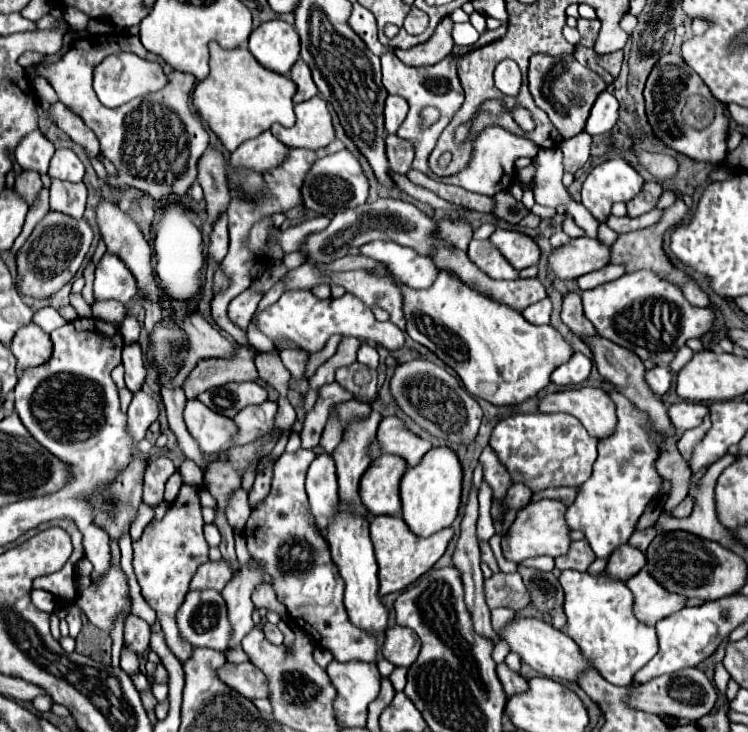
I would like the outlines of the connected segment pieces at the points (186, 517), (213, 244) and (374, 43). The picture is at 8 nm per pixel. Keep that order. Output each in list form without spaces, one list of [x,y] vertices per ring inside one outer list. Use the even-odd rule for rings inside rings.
[[[182,486],[176,500],[166,510],[164,518],[152,520],[144,528],[142,536],[132,542],[132,548],[134,548],[132,566],[136,572],[138,584],[142,588],[142,596],[150,604],[150,608],[156,612],[162,624],[164,640],[182,664],[192,656],[194,646],[190,646],[190,642],[186,642],[180,636],[176,626],[176,612],[180,604],[184,602],[184,596],[188,592],[188,584],[194,572],[198,570],[200,564],[208,560],[208,542],[204,540],[202,526],[204,526],[204,520],[200,514],[198,490],[190,490],[190,486]]]
[[[220,214],[218,220],[212,224],[210,232],[210,256],[220,262],[226,256],[228,250],[228,216]]]
[[[358,2],[352,4],[352,14],[348,18],[348,24],[356,30],[356,34],[364,40],[364,44],[376,54],[382,56],[384,52],[392,52],[394,48],[380,44],[378,34],[376,34],[376,18],[370,10],[366,10],[364,6],[360,6]]]

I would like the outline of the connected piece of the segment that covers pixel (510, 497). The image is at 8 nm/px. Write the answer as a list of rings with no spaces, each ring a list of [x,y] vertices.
[[[512,484],[510,490],[506,492],[506,506],[508,506],[508,510],[520,510],[530,502],[530,498],[532,498],[532,494],[530,494],[530,490],[526,490],[526,486]]]

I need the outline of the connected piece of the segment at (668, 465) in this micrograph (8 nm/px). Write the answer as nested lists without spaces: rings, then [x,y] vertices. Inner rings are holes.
[[[675,433],[666,439],[667,453],[663,453],[656,460],[656,469],[662,478],[667,478],[672,484],[672,490],[664,510],[670,511],[688,495],[692,472],[677,449],[679,437]]]

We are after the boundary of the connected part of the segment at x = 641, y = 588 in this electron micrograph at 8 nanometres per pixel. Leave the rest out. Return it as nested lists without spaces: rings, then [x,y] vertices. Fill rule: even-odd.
[[[640,570],[626,582],[626,586],[634,596],[634,616],[648,626],[654,626],[660,618],[666,618],[668,614],[680,610],[686,602],[686,598],[670,594],[666,588],[658,586],[658,582],[652,582],[646,570]]]

